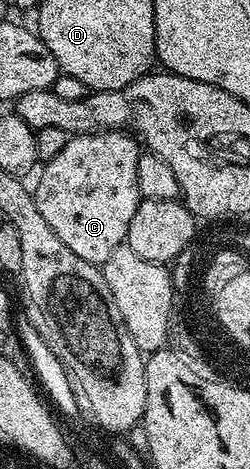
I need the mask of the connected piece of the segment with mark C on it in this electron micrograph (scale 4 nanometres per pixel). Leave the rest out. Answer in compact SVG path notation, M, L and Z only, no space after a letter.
M125 131L78 133L55 159L40 166L41 178L33 189L39 215L79 259L100 267L115 247L126 244L131 219L143 200L137 182L142 152L138 138Z

